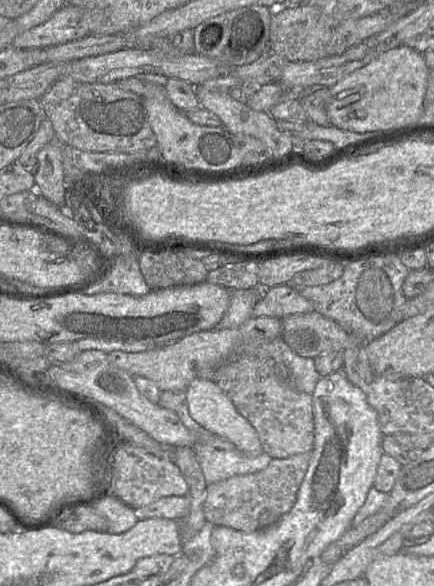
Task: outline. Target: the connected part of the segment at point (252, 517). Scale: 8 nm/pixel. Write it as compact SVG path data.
M306 452L287 458L272 458L259 472L237 475L209 484L203 504L207 522L244 532L270 527L293 507L310 456L311 452Z

